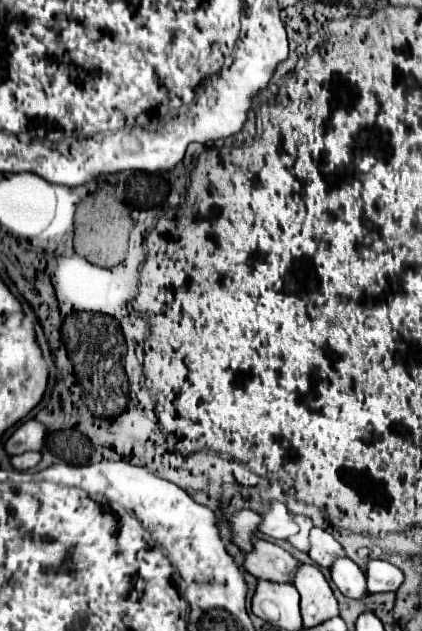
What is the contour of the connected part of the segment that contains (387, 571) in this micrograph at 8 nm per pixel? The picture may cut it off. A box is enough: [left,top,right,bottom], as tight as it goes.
[367,561,403,593]

